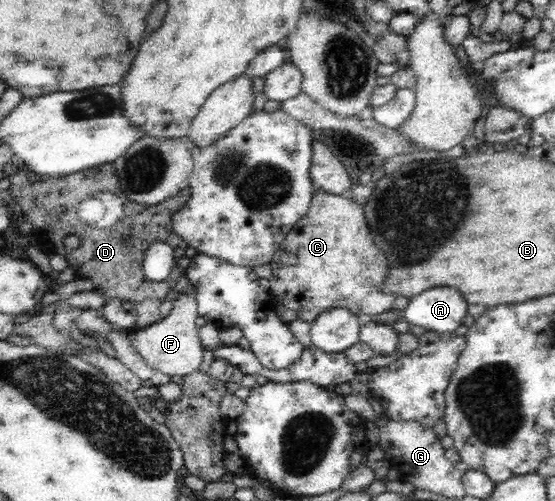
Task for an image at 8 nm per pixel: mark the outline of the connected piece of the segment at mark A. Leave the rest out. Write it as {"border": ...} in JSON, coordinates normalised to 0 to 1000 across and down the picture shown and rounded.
{"border":[[[775,575],[739,599],[730,615],[730,639],[742,651],[782,661],[789,669],[820,663],[843,623],[841,601],[818,575]]]}

